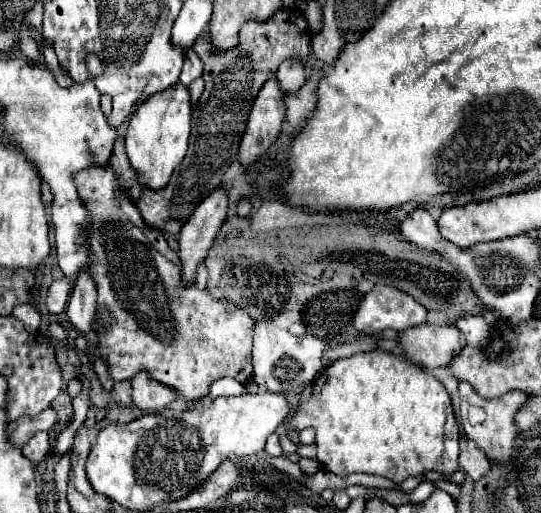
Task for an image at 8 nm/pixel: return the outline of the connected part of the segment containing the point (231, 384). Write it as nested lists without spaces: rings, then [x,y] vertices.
[[[217,379],[211,387],[209,387],[209,397],[217,399],[219,395],[241,395],[245,393],[245,385],[241,385],[235,379]]]

